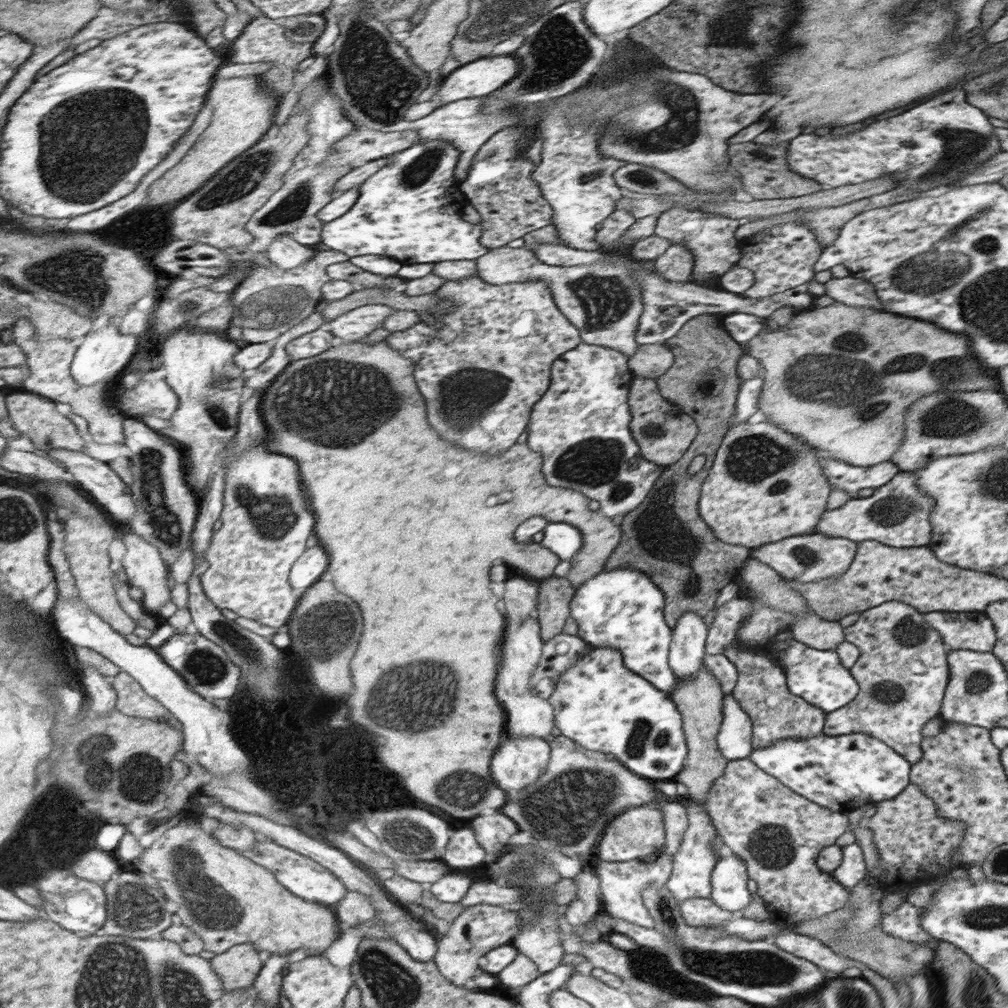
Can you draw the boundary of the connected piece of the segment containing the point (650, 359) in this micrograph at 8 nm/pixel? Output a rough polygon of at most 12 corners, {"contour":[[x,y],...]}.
{"contour":[[640,345],[634,378],[657,380],[674,366],[666,345]]}

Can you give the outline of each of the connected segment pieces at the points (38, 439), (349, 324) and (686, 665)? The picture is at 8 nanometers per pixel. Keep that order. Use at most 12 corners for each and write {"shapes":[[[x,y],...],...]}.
{"shapes":[[[7,396],[15,428],[39,448],[84,451],[78,426],[56,401]],[[364,305],[329,322],[339,341],[355,343],[382,328],[393,308]],[[684,612],[674,627],[672,672],[694,678],[706,655],[708,627]]]}

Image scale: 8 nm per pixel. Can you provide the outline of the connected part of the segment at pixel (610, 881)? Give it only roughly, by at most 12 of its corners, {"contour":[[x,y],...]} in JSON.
{"contour":[[662,850],[593,868],[602,910],[655,928],[642,890],[673,870]]}

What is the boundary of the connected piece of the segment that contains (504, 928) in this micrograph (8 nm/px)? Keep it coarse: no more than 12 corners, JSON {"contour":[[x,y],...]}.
{"contour":[[478,904],[436,938],[440,974],[464,986],[518,935],[509,907]]}

